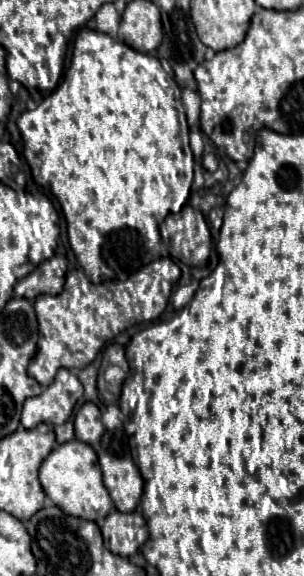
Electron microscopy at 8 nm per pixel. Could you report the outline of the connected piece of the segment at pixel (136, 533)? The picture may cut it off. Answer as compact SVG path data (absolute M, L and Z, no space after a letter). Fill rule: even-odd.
M112 510L101 527L104 546L118 556L132 556L138 546L142 546L148 538L146 520L140 512L118 512ZM136 528L136 530L134 530Z

